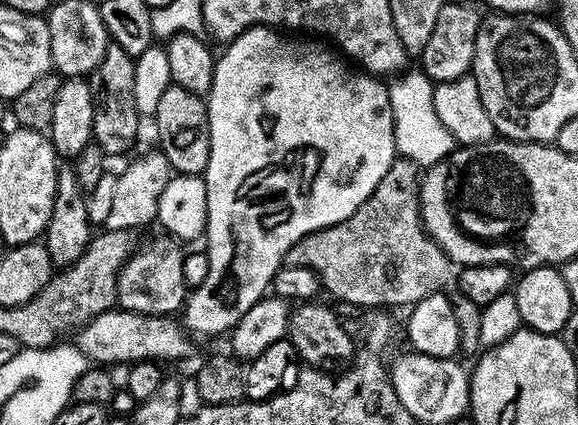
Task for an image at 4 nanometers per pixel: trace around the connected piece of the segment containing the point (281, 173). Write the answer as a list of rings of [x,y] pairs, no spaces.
[[[255,25],[253,29],[242,31],[242,35],[238,35],[233,41],[227,42],[223,46],[224,54],[221,57],[219,54],[215,58],[216,70],[212,80],[212,89],[206,94],[208,122],[210,123],[210,163],[202,176],[173,176],[166,191],[162,191],[162,195],[158,199],[156,221],[164,228],[161,230],[165,234],[171,235],[181,242],[192,241],[195,237],[202,236],[204,228],[208,225],[206,252],[210,271],[206,274],[205,281],[187,294],[186,301],[189,306],[200,305],[203,301],[252,303],[263,298],[269,292],[276,273],[285,264],[290,247],[294,247],[294,243],[298,243],[306,235],[342,223],[342,219],[354,215],[354,211],[358,211],[358,207],[362,207],[362,203],[366,203],[366,199],[372,194],[374,187],[378,187],[378,183],[382,183],[382,175],[386,175],[386,171],[390,171],[393,161],[397,160],[395,131],[392,126],[391,105],[388,98],[389,86],[373,74],[353,67],[343,56],[333,52],[327,44],[316,39],[295,41],[292,37],[295,36],[285,35],[266,25]]]

